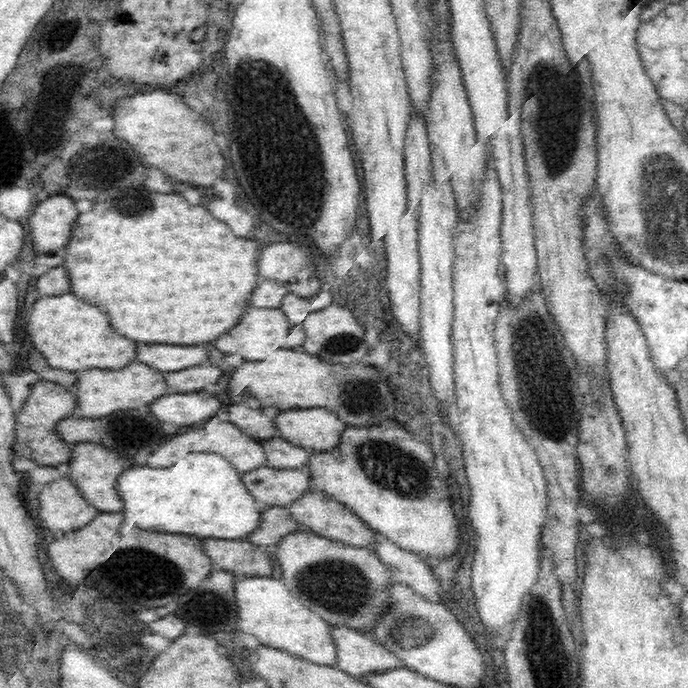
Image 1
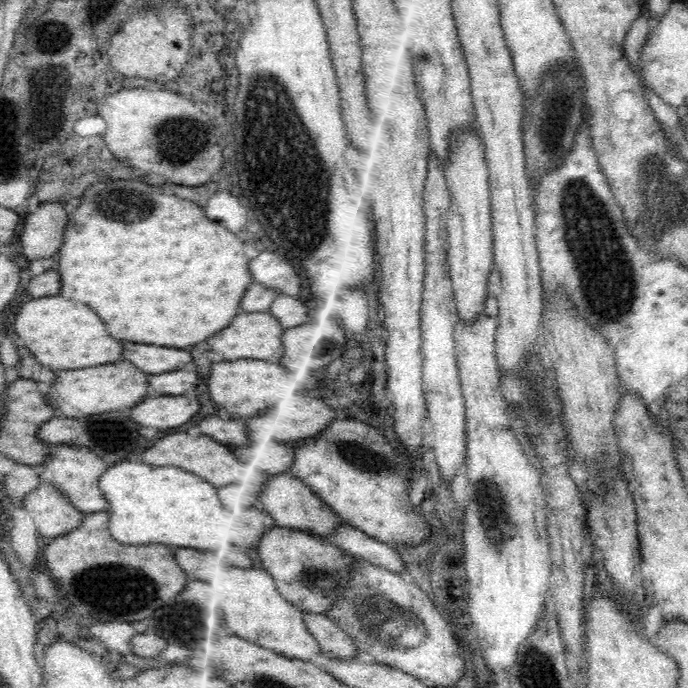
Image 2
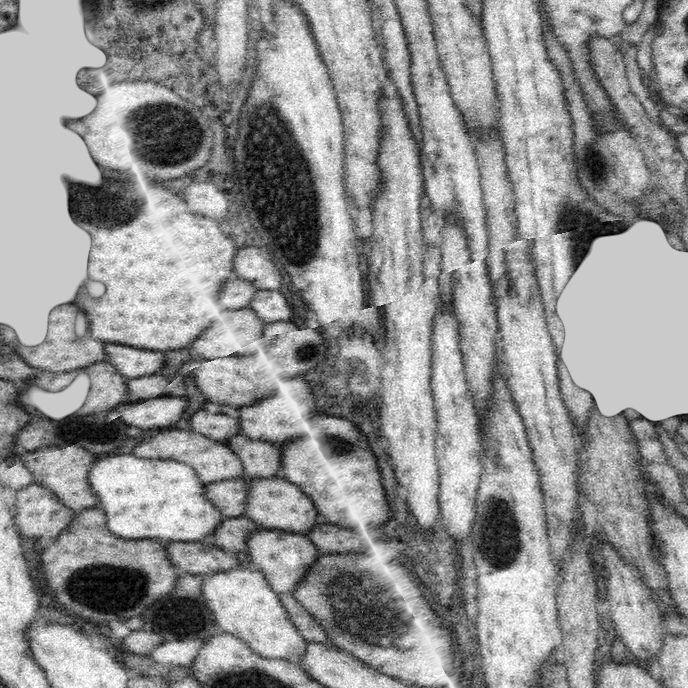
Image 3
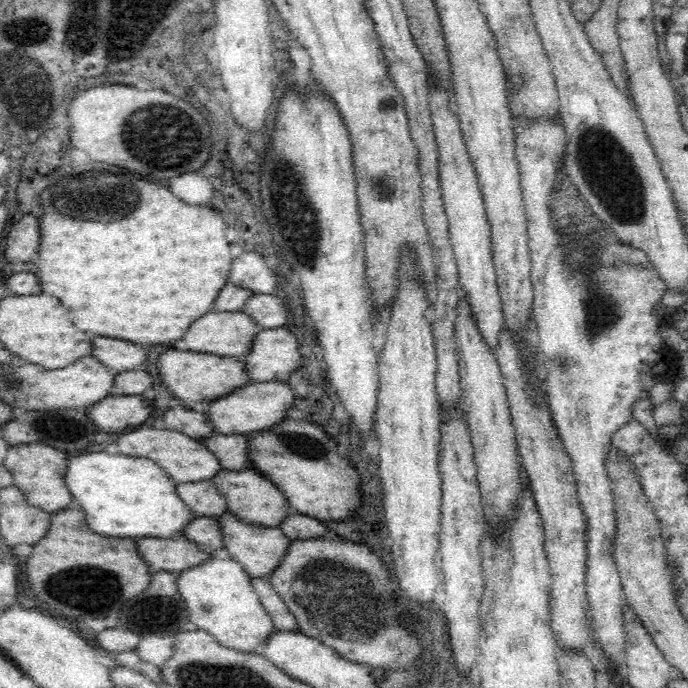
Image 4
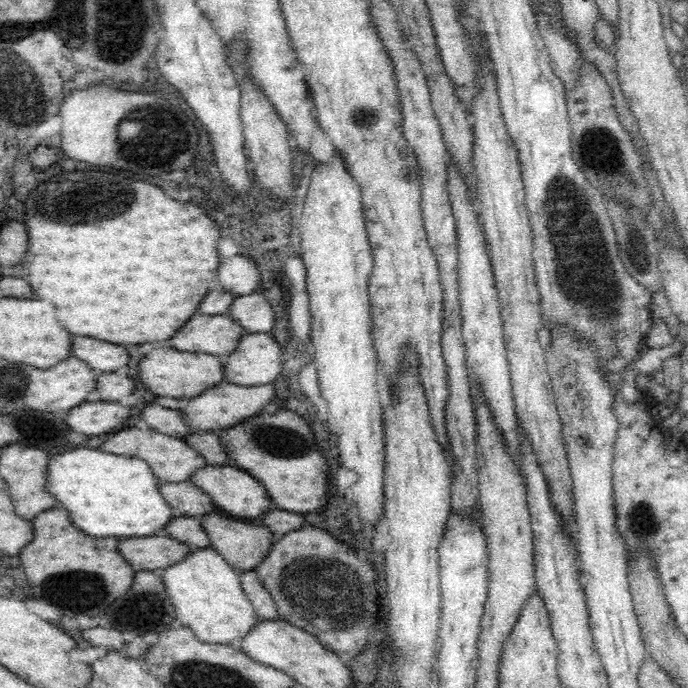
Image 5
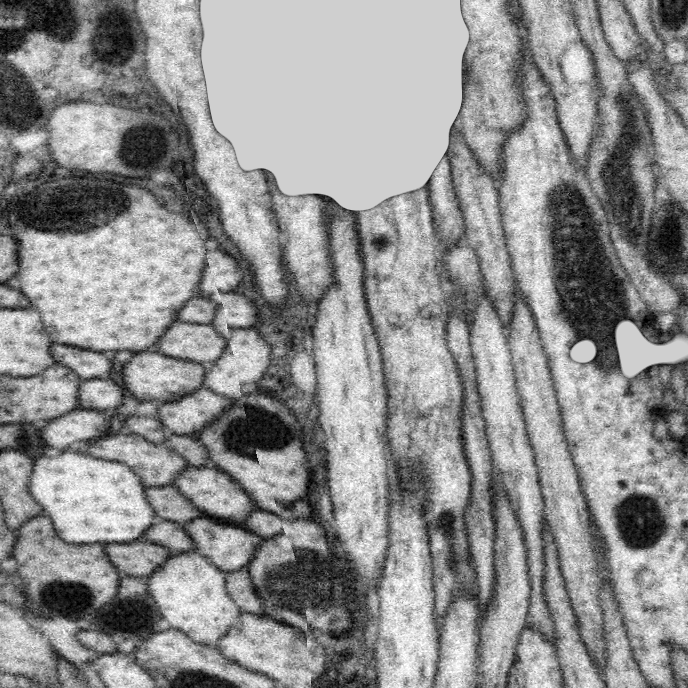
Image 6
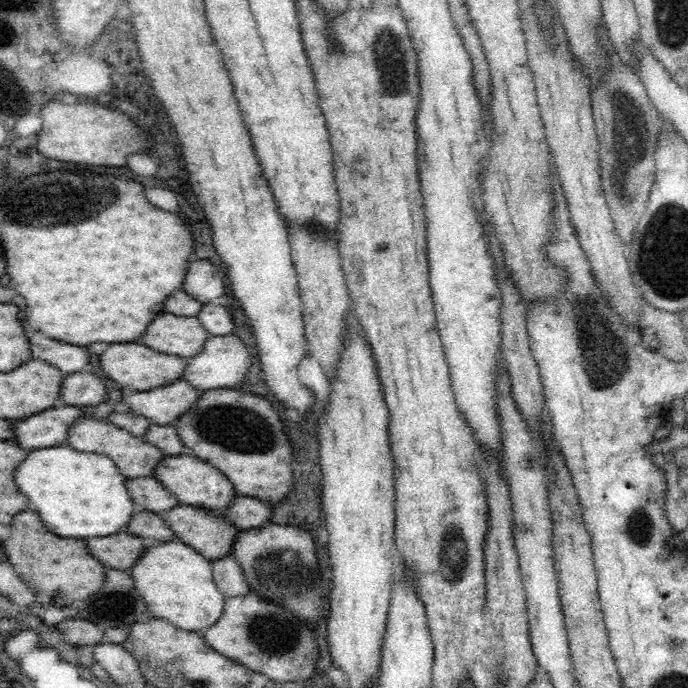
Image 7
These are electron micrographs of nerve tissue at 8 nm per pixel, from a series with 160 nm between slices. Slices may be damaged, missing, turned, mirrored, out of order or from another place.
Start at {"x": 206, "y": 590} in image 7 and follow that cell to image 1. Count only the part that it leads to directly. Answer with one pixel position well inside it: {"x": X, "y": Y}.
{"x": 266, "y": 608}

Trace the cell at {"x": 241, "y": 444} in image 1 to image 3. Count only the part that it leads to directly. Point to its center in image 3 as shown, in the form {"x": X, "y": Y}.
{"x": 211, "y": 461}

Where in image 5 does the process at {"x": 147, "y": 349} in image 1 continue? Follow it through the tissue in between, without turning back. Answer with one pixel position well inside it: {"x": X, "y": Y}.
{"x": 103, "y": 357}

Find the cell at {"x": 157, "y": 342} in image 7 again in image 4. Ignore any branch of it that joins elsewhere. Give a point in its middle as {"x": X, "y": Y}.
{"x": 228, "y": 334}

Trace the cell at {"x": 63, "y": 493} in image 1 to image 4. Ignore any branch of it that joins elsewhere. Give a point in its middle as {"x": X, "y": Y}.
{"x": 19, "y": 524}

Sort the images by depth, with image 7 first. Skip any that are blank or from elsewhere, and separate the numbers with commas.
7, 6, 5, 4, 3, 2, 1

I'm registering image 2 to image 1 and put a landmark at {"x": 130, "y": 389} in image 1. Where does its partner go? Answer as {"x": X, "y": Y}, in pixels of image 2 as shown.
{"x": 134, "y": 389}

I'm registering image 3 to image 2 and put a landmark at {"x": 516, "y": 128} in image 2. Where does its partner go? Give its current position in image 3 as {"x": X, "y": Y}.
{"x": 505, "y": 132}

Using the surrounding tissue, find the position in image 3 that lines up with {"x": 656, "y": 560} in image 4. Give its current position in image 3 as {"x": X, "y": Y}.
{"x": 661, "y": 553}

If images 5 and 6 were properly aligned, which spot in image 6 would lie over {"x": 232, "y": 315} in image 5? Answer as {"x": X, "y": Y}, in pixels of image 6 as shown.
{"x": 231, "y": 308}

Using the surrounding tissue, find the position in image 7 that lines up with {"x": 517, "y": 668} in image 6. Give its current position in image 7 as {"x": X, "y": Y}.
{"x": 518, "y": 675}

